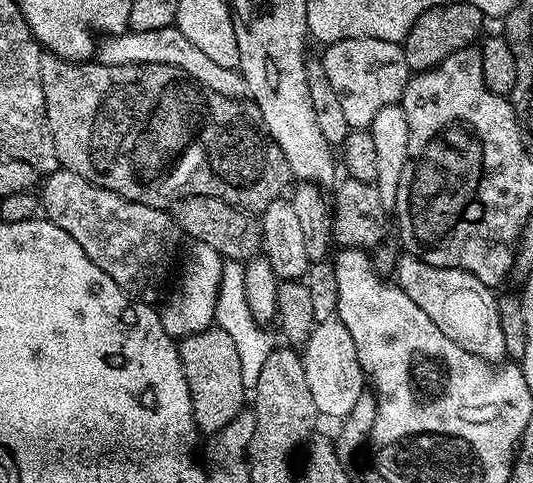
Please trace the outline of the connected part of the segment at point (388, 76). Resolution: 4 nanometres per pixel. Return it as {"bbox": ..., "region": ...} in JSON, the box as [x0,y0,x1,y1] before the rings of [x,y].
{"bbox":[320,38,412,130],"region":[[[348,38],[325,45],[323,52],[326,53],[321,53],[320,59],[324,66],[324,74],[328,74],[328,82],[332,85],[332,91],[336,93],[336,99],[344,110],[344,118],[348,118],[351,130],[369,129],[372,118],[376,118],[380,110],[401,101],[412,75],[406,61],[406,49],[402,44],[393,44],[380,38]]]}

